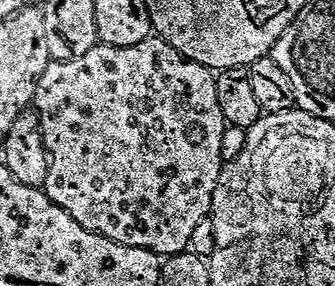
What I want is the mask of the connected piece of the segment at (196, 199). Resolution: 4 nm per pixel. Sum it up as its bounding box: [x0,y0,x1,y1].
[33,37,229,257]

